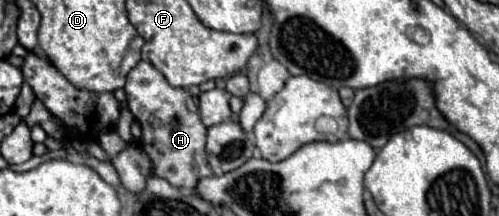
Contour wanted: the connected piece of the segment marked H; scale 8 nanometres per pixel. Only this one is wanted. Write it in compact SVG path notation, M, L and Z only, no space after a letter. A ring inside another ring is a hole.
M139 62L129 72L125 94L127 108L141 126L141 148L153 164L151 176L165 178L169 184L189 190L195 190L201 178L213 176L205 152L207 128L199 118L195 96L191 96L187 90L169 86L165 76L151 62Z

